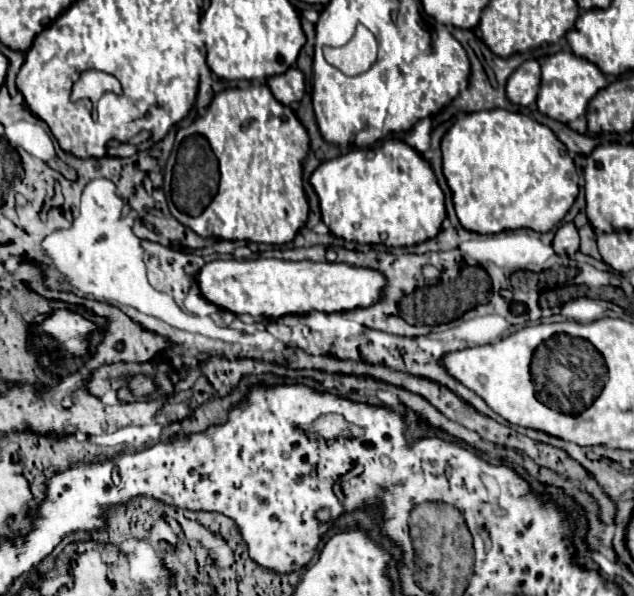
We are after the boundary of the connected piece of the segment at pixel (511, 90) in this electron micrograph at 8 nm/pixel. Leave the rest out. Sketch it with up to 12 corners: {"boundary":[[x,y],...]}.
{"boundary":[[527,60],[507,80],[507,100],[529,106],[539,94],[539,64]]}

